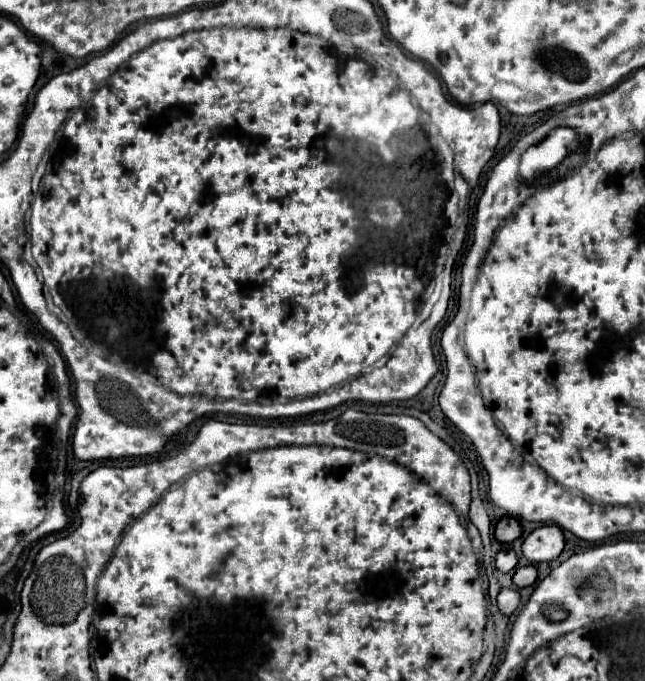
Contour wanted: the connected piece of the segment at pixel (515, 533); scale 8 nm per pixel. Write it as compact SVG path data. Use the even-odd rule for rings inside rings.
M501 517L499 523L495 525L495 539L501 543L511 543L517 537L521 537L521 533L523 533L523 529L521 529L519 521L513 517Z

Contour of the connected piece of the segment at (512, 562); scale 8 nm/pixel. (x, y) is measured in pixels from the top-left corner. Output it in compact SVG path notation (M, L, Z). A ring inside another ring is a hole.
M513 549L509 551L499 551L497 557L495 557L495 567L501 571L501 573L509 573L513 571L517 565L517 555Z

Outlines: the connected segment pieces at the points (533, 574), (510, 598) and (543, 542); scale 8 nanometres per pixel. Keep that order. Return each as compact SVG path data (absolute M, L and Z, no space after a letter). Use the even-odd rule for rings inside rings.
M527 565L527 567L521 567L513 573L513 583L515 587L529 587L533 585L537 579L537 567L533 565Z
M501 589L499 597L497 597L497 605L499 605L501 613L505 613L505 615L511 615L519 607L519 601L521 601L521 595L517 589Z
M541 525L525 537L523 555L531 563L551 561L563 551L563 545L563 531L555 531L555 525Z

